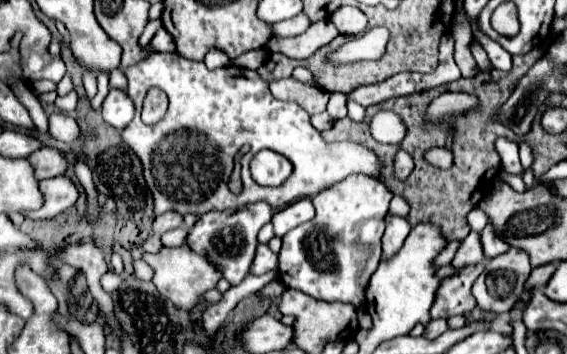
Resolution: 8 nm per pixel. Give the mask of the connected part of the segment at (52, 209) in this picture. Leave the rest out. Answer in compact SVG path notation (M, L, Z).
M66 175L40 181L40 191L44 193L46 201L44 201L42 209L28 211L26 213L28 219L52 219L52 217L64 213L66 209L70 209L78 199L78 187Z

